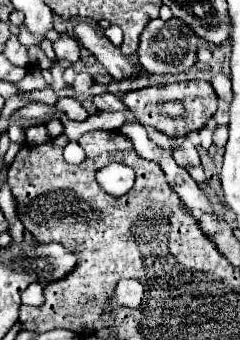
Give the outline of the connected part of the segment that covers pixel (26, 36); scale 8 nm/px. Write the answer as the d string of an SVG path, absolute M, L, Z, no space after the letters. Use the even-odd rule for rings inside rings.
M22 25L20 27L20 33L18 35L18 39L19 39L19 42L25 46L35 45L38 47L41 46L41 43L44 40L44 38L42 38L41 36L34 35L29 31L27 31L27 28L25 25Z

